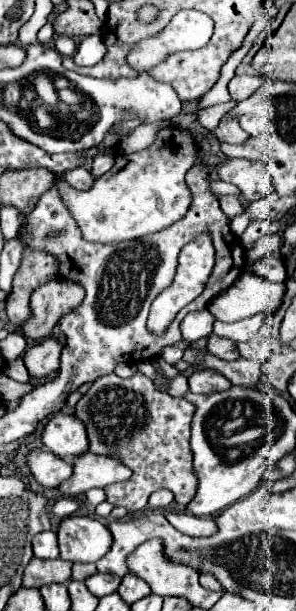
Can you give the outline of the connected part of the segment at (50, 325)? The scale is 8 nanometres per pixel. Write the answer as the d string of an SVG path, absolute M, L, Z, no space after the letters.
M60 278L36 288L36 294L32 294L32 312L36 314L36 318L32 318L28 326L24 326L22 334L38 342L52 336L54 326L58 326L60 322L60 316L80 306L82 298L82 286L74 282L64 282Z

